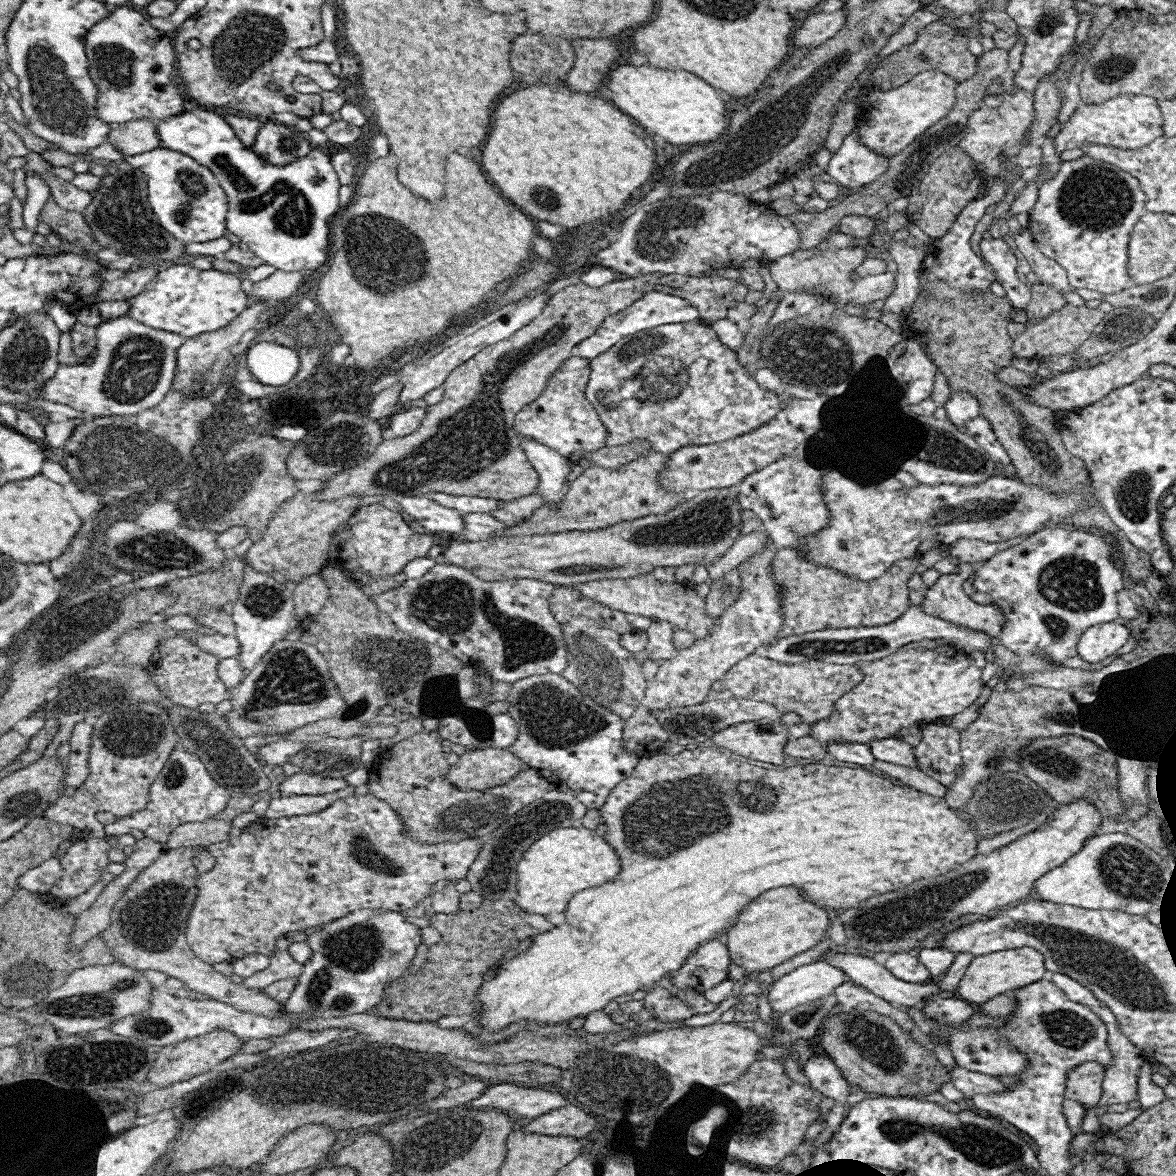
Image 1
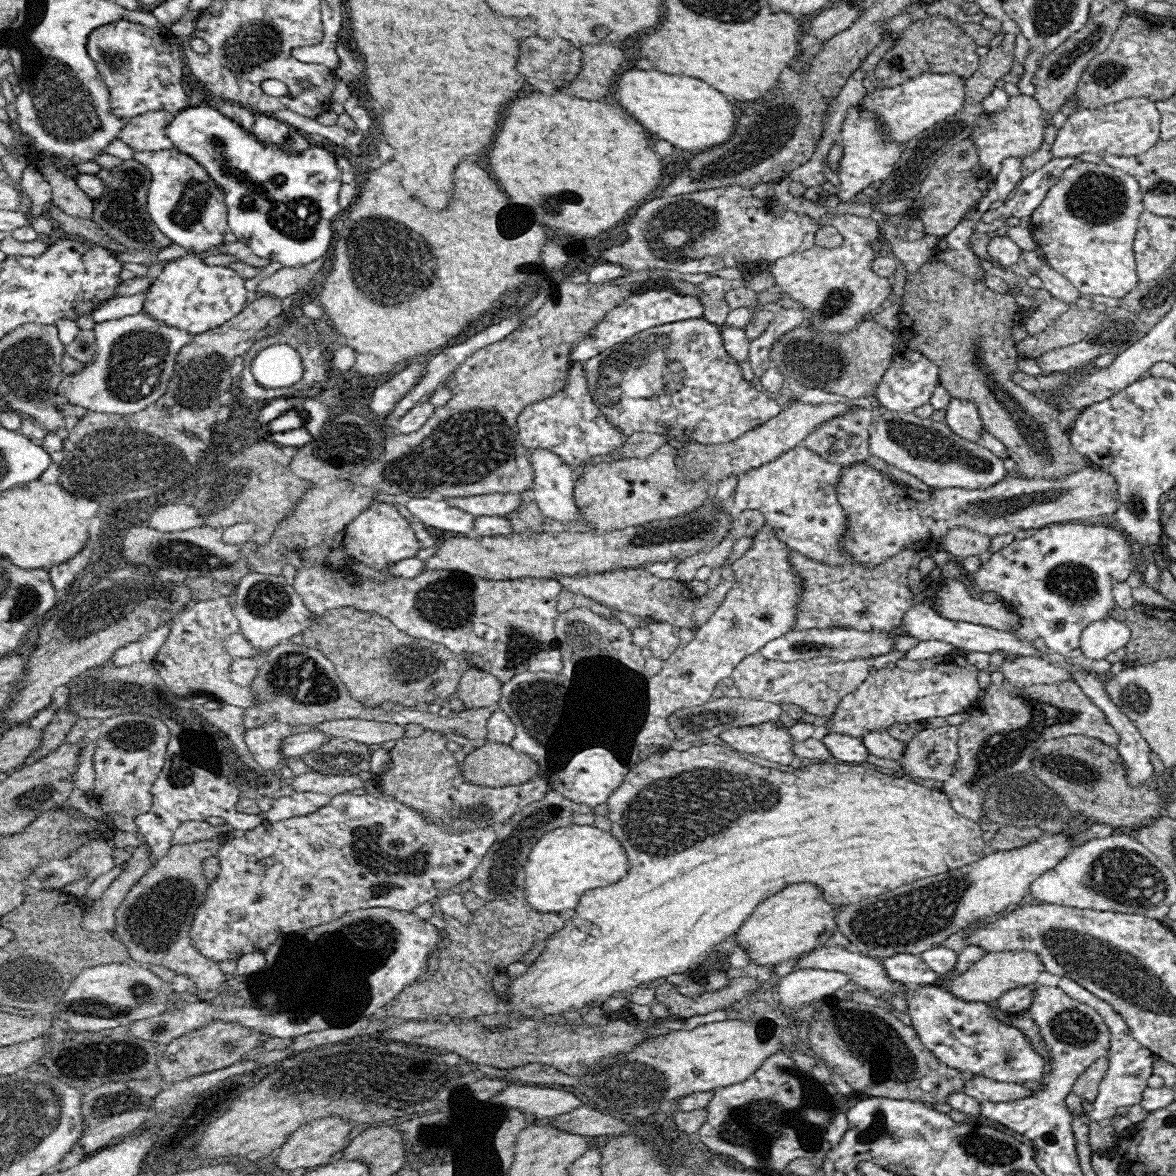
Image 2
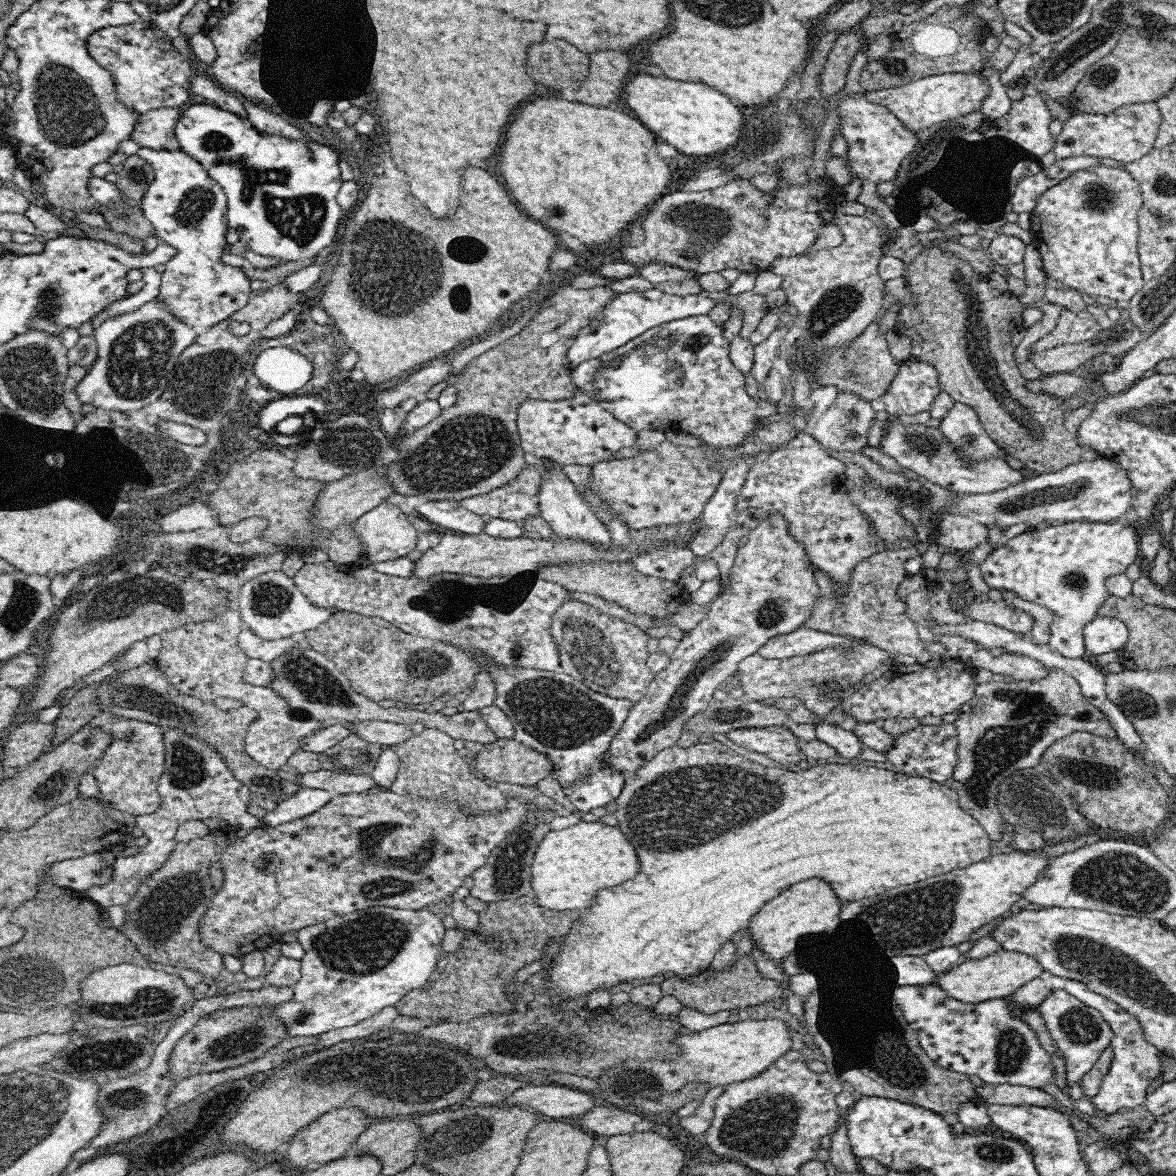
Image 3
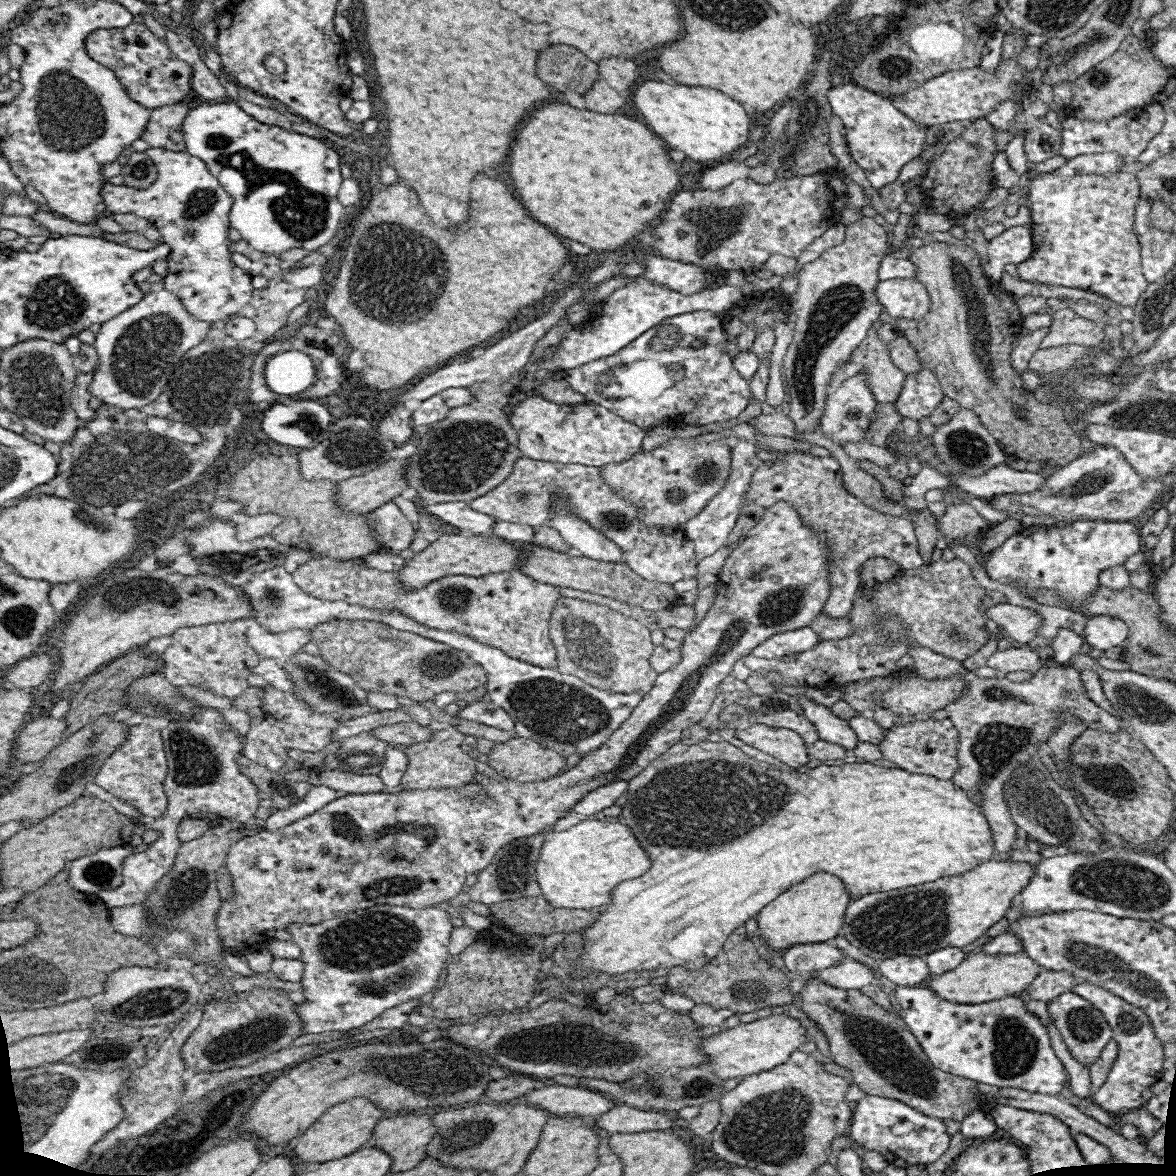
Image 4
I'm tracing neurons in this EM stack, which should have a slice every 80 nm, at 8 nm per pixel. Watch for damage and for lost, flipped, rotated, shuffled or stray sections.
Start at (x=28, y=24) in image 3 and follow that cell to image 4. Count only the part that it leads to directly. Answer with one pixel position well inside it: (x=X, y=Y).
(x=74, y=116)

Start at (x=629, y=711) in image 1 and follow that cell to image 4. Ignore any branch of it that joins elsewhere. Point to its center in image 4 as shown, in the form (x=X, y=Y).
(x=594, y=644)

